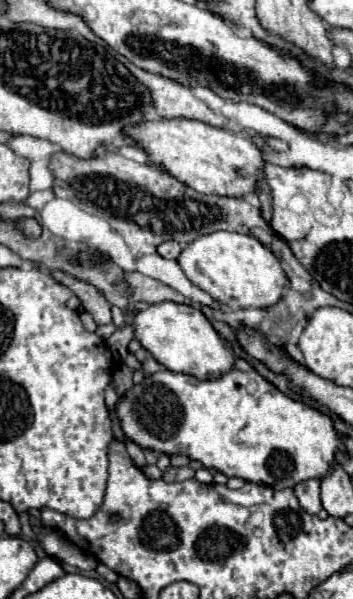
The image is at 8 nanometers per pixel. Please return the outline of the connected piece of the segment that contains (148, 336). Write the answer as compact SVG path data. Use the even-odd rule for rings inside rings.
M160 302L148 304L146 308L132 308L128 324L132 324L134 338L142 344L142 348L146 348L164 368L172 372L192 374L204 380L222 376L222 372L228 372L236 362L236 356L224 344L218 332L214 332L206 316L192 306Z

